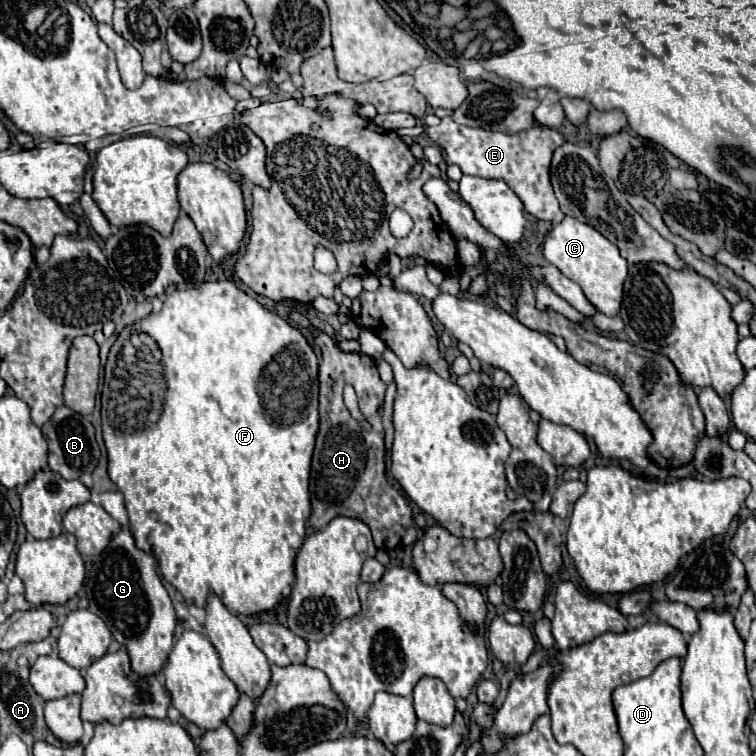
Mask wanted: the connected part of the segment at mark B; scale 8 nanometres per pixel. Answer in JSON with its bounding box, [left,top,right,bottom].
[41,407,99,479]

